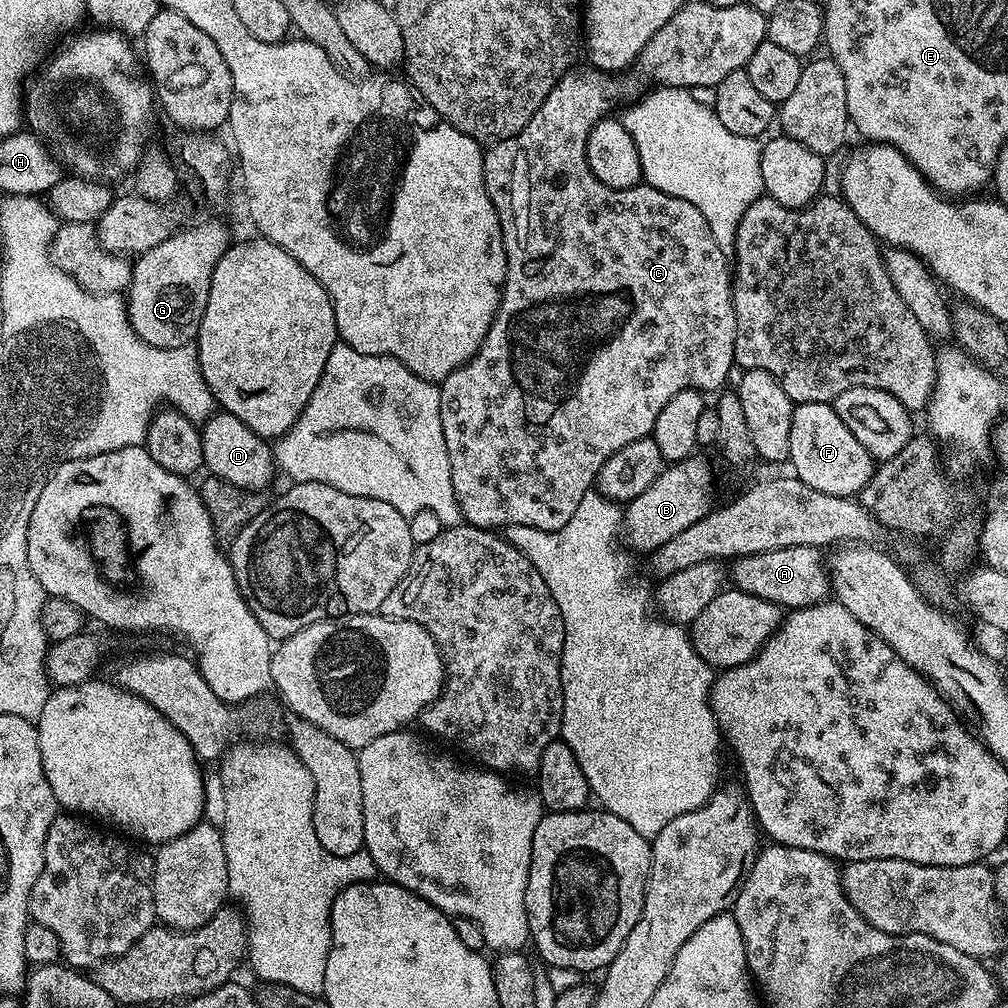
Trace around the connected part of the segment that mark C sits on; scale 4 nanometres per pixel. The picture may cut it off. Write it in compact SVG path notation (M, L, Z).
M530 132L522 138L506 137L504 140L495 141L484 152L484 181L488 197L494 202L496 213L502 226L502 238L504 239L504 249L506 250L506 266L504 267L504 289L500 291L500 305L496 307L496 317L492 320L490 330L486 338L480 344L480 349L473 354L462 366L458 366L449 376L439 381L440 389L440 413L442 414L442 438L446 438L446 450L450 454L450 478L454 484L454 494L460 507L461 517L467 523L472 524L475 528L487 528L489 530L507 530L514 526L530 526L543 532L557 532L570 518L574 518L574 510L578 510L578 502L593 487L597 473L600 467L611 458L618 450L630 446L630 442L645 439L651 433L654 422L658 414L662 414L662 406L687 388L697 389L705 394L711 393L711 388L719 389L724 379L728 376L728 371L734 368L736 359L736 315L732 305L732 282L730 279L730 260L729 257L722 254L718 242L714 242L714 234L710 234L710 226L706 226L706 218L702 218L702 210L698 206L690 206L682 198L674 198L665 192L659 192L656 188L647 186L637 186L635 188L611 188L606 186L596 177L594 170L570 170L570 168L584 168L586 162L582 162L582 154L572 154L572 166L568 168L558 168L554 162L556 158L544 158L544 150L536 150L534 136L542 132Z

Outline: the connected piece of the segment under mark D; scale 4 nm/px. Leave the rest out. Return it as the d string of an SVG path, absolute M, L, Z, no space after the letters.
M213 411L212 415L203 421L200 428L200 442L204 455L204 468L211 475L222 478L234 486L249 490L264 490L271 482L272 475L277 475L273 445L228 412Z

